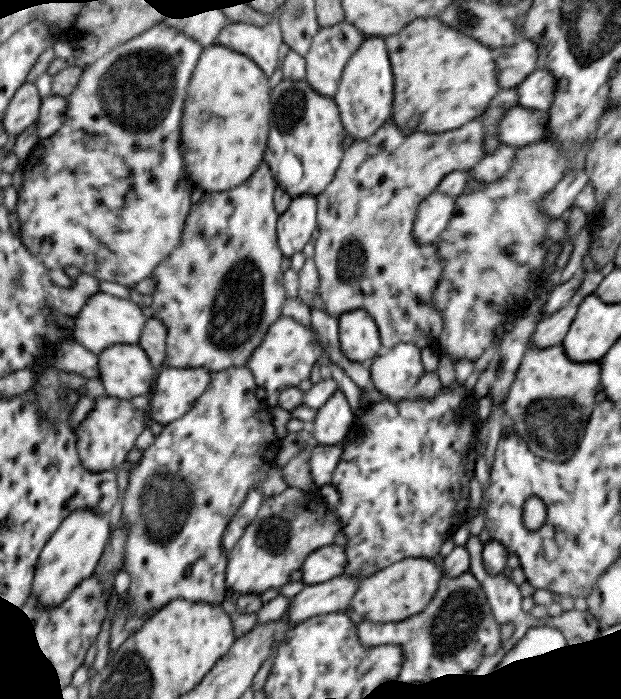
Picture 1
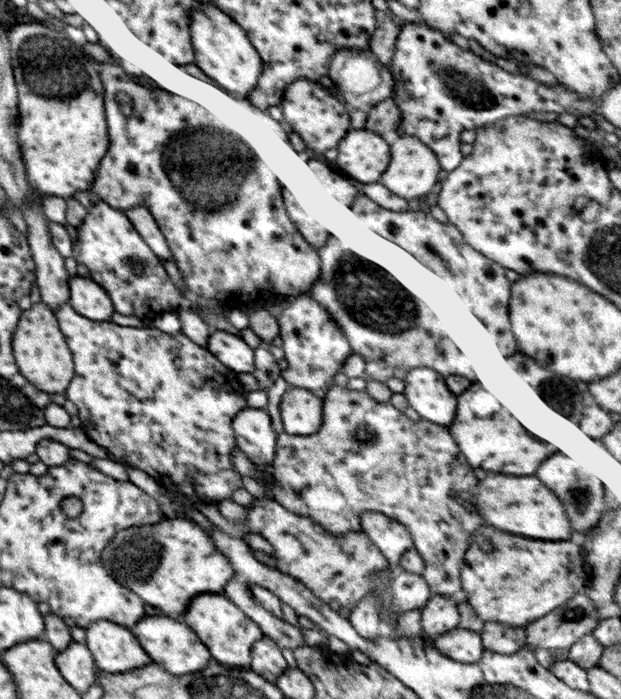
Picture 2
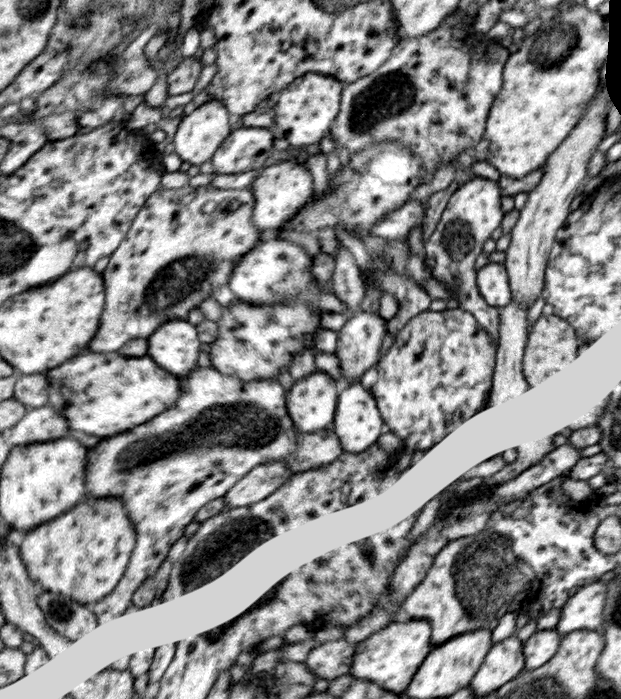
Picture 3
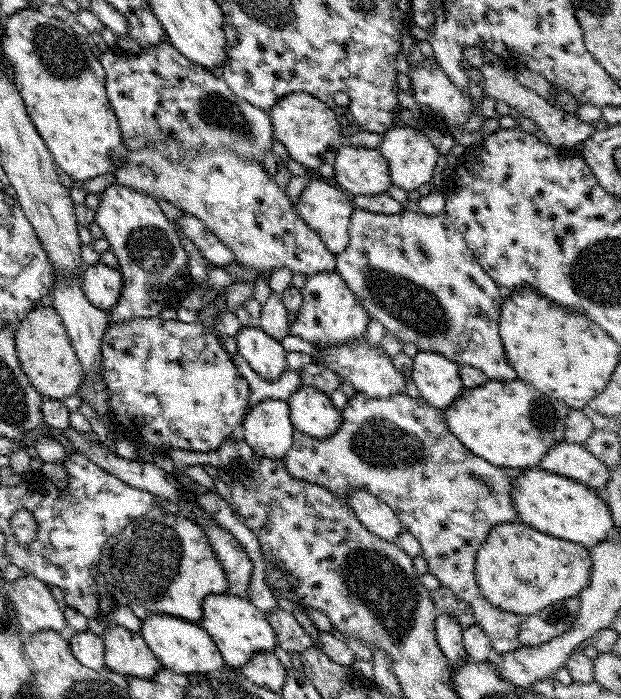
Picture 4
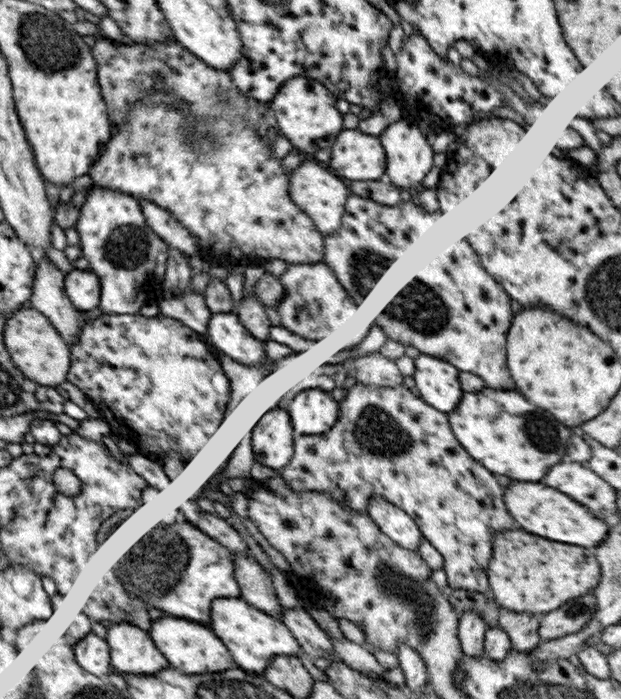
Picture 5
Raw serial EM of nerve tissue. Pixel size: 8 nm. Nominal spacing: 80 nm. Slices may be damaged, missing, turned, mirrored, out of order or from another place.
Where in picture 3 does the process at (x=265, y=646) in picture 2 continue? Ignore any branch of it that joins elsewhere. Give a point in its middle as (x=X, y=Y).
(x=367, y=698)

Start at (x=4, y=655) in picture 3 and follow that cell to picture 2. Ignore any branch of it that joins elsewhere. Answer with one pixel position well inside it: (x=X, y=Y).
(x=611, y=691)

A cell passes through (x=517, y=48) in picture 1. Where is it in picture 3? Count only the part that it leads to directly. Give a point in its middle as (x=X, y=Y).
(x=174, y=468)

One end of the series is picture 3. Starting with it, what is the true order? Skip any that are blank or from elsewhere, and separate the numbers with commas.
3, 4, 5, 1, 2

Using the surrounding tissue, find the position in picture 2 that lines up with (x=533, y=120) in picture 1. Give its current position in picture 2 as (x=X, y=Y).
(x=440, y=634)

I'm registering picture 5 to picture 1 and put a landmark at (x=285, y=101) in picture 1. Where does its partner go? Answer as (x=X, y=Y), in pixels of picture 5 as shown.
(x=551, y=431)

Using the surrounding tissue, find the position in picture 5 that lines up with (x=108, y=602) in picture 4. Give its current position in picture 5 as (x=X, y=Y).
(x=116, y=605)

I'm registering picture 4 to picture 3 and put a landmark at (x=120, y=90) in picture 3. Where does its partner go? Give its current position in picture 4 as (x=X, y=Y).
(x=503, y=97)

